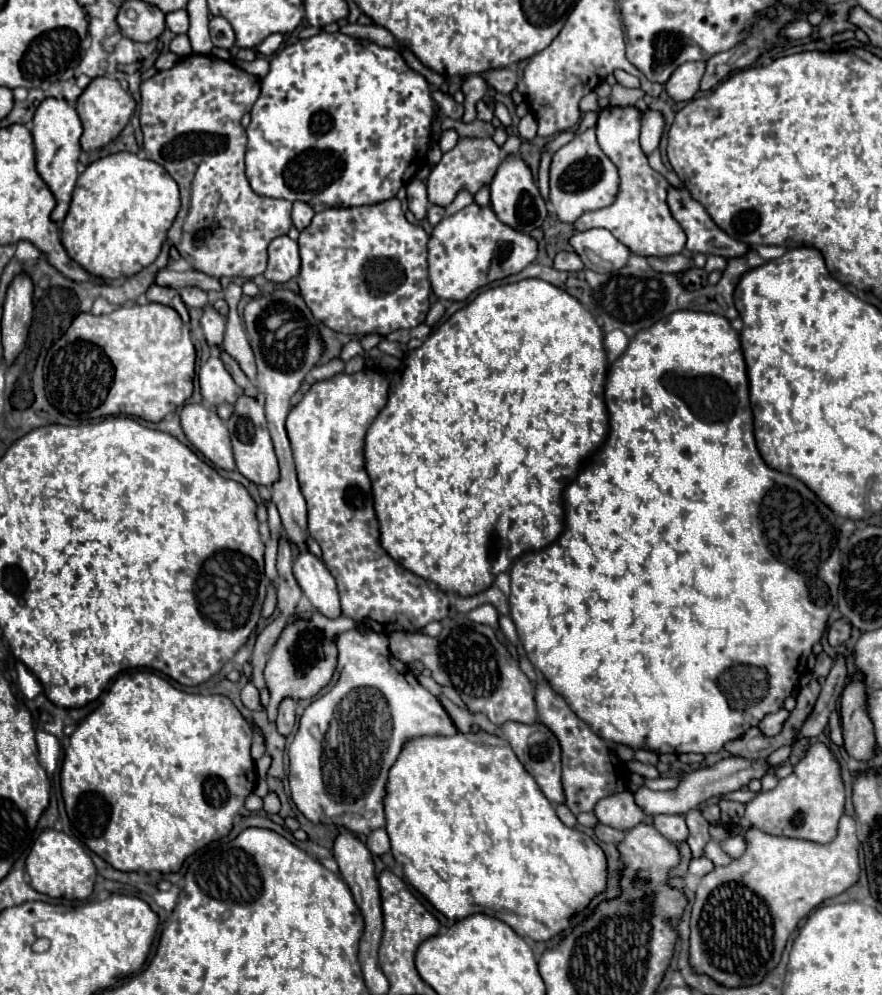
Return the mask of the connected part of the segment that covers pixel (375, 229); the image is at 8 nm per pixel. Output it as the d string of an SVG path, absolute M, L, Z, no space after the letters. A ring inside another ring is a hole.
M397 198L369 206L327 208L317 212L313 222L301 230L297 240L301 254L297 284L301 296L319 322L341 334L387 336L389 332L401 328L415 328L425 322L429 312L431 284L427 278L427 240L429 236L421 226L405 220L401 202ZM319 226L327 226L327 230L321 232Z

